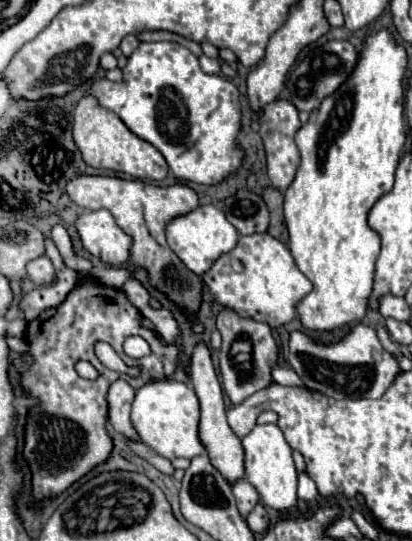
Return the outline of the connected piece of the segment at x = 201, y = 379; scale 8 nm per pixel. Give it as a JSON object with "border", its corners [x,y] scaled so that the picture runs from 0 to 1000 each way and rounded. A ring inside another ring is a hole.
{"border":[[[485,632],[471,643],[471,654],[461,662],[466,677],[466,710],[476,721],[476,732],[485,739],[485,791],[481,791],[481,810],[495,821],[505,847],[515,861],[558,891],[578,891],[592,884],[592,828],[583,810],[563,799],[563,791],[549,780],[549,754],[544,754],[544,736],[539,736],[539,717],[524,699],[515,665],[510,665],[510,647]]]}

